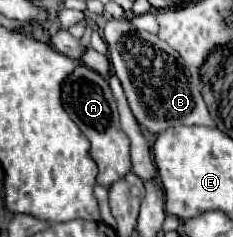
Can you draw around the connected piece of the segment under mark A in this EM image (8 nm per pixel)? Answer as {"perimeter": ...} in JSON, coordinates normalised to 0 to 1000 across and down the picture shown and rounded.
{"perimeter":[[[330,278],[322,304],[270,354],[270,439],[305,506],[391,599],[391,667],[425,700],[416,776],[442,793],[476,793],[494,759],[519,759],[545,726],[562,726],[562,658],[554,658],[554,574],[519,549],[502,430],[476,397],[459,338],[373,278]]]}

